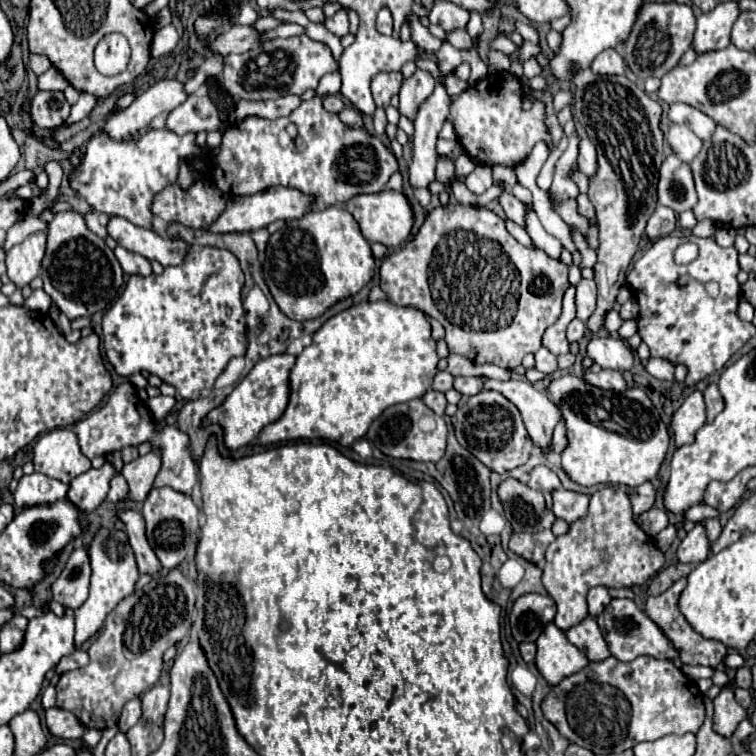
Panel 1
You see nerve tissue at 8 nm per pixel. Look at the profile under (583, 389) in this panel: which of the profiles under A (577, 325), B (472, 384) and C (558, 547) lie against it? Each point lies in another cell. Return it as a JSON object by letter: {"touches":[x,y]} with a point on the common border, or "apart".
{"A":"apart","B":"apart","C":{"touches":[613,485]}}

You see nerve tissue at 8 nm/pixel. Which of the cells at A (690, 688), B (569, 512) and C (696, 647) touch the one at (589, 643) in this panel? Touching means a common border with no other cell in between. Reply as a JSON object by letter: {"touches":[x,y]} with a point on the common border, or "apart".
{"A":{"touches":[601,660]},"B":"apart","C":"apart"}

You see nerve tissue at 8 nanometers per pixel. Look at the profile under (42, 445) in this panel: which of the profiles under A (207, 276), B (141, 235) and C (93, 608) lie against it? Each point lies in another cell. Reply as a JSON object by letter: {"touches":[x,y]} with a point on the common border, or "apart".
{"A":"apart","B":"apart","C":"apart"}

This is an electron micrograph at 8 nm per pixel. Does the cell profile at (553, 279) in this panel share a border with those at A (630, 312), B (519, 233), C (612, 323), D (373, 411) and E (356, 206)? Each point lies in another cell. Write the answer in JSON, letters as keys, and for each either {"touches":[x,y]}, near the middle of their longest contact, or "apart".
{"A":"apart","B":{"touches":[514,237]},"C":"apart","D":{"touches":[409,306]},"E":{"touches":[400,246]}}

